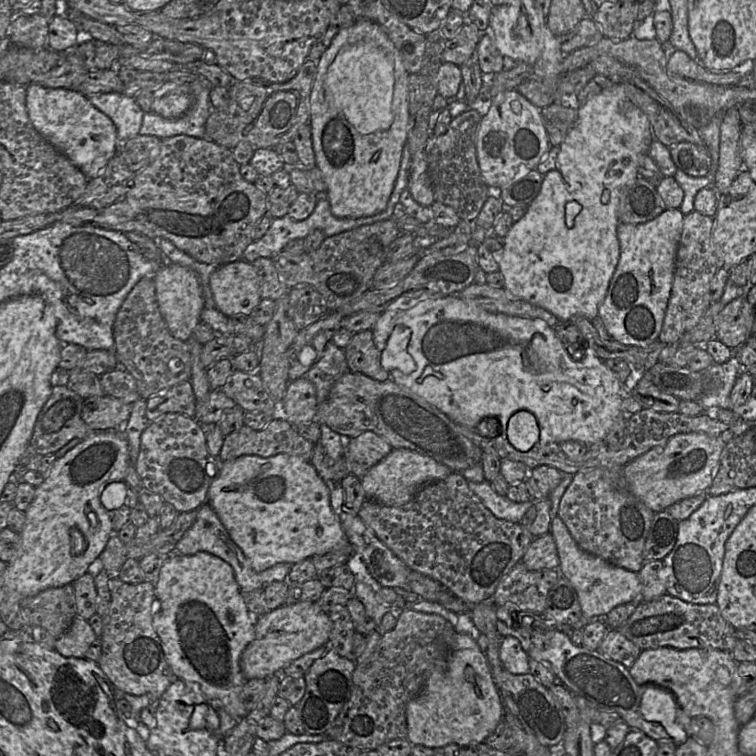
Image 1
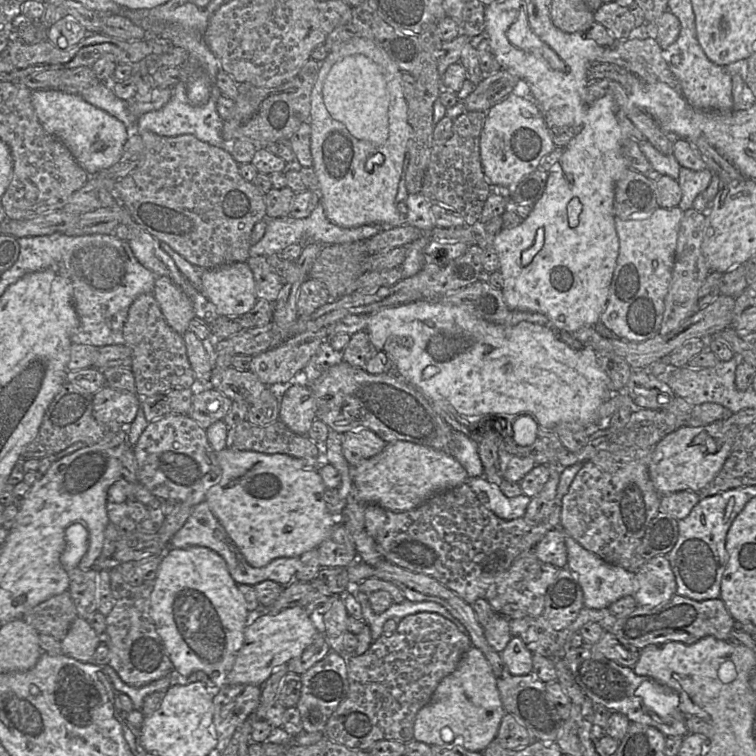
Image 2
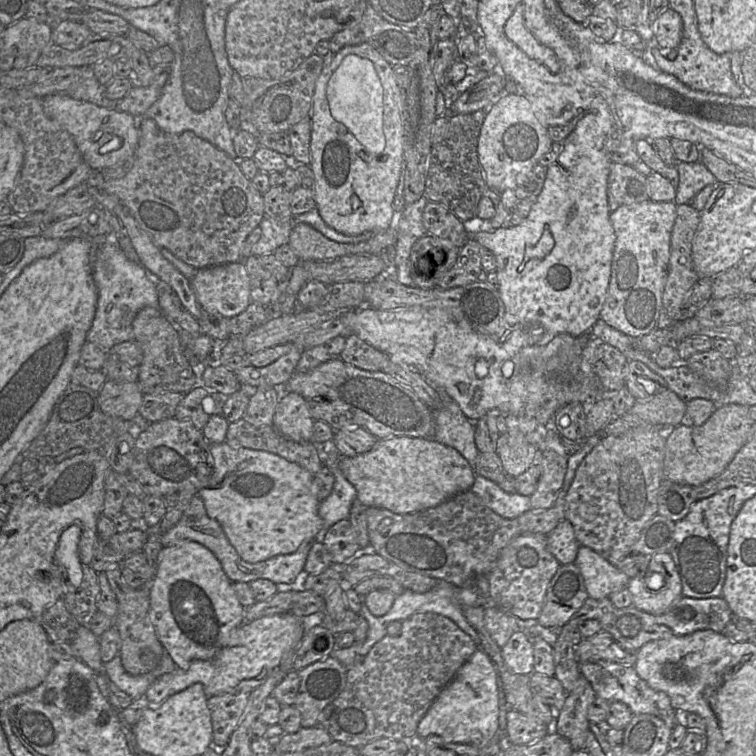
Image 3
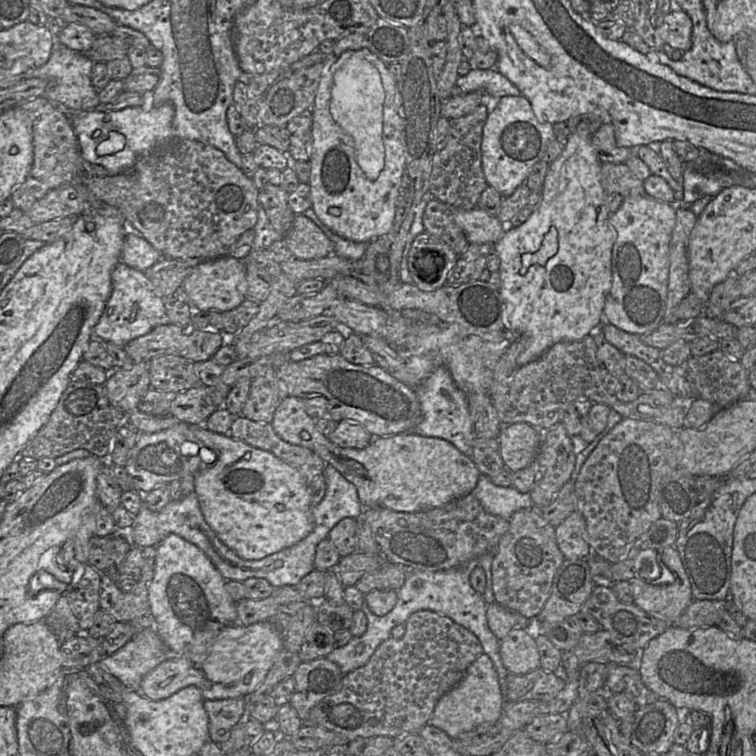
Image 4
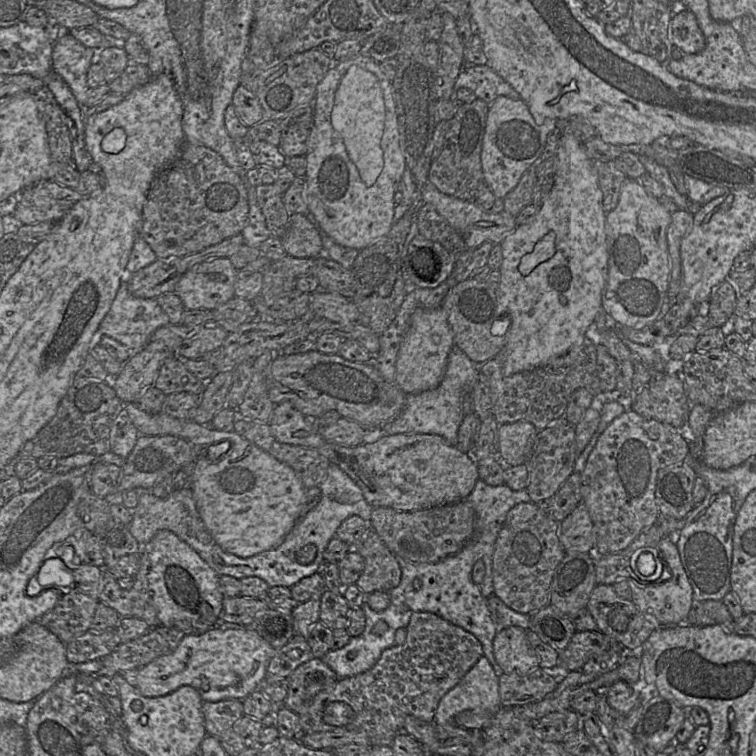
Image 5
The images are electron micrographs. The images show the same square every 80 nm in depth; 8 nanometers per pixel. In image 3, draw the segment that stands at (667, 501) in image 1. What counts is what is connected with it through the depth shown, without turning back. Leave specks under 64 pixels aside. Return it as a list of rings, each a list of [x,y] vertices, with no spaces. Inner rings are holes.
[[[726,404],[716,409],[713,415],[701,426],[678,425],[670,428],[666,439],[664,474],[672,482],[697,487],[720,475],[733,460],[737,452],[747,441],[750,430],[755,423],[749,415],[750,406]]]

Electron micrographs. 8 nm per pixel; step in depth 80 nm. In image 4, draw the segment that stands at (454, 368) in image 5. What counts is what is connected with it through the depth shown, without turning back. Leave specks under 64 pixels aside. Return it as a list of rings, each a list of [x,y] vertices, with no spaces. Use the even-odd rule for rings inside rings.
[[[445,366],[437,367],[430,377],[414,390],[420,404],[422,420],[411,432],[420,436],[444,439],[472,459],[477,437],[468,410],[467,396],[456,386],[449,370]]]

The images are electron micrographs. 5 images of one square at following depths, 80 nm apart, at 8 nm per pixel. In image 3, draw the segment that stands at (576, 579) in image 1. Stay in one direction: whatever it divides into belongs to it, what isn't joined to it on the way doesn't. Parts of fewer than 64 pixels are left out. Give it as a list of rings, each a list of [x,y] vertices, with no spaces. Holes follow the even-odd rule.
[[[580,545],[574,563],[580,569],[589,597],[599,600],[628,586],[630,577],[593,549]]]

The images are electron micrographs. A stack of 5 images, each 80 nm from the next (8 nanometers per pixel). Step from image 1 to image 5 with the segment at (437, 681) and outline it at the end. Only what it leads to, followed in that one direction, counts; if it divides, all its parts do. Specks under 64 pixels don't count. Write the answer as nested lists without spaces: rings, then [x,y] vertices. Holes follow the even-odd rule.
[[[482,655],[464,678],[440,700],[434,723],[453,725],[454,718],[463,711],[495,716],[502,708],[499,678],[491,663]]]

